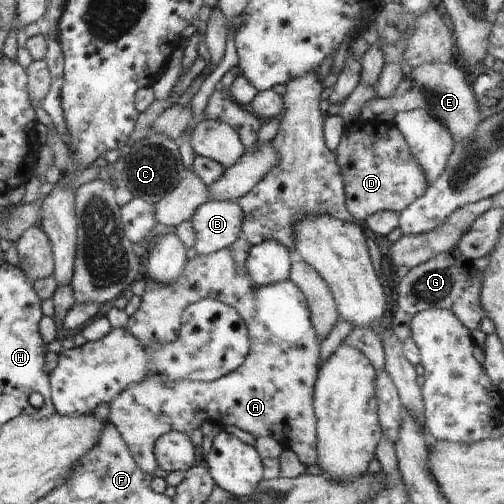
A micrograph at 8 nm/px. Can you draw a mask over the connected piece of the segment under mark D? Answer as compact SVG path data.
M360 122L347 124L335 148L336 164L344 183L345 209L356 220L365 221L380 211L399 213L424 194L429 186L407 151L401 134L391 123Z

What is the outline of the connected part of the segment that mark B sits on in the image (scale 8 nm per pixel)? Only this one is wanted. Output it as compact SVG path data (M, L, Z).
M209 199L201 204L192 217L195 230L194 250L197 256L208 256L227 248L242 237L242 210L234 201L213 201Z

